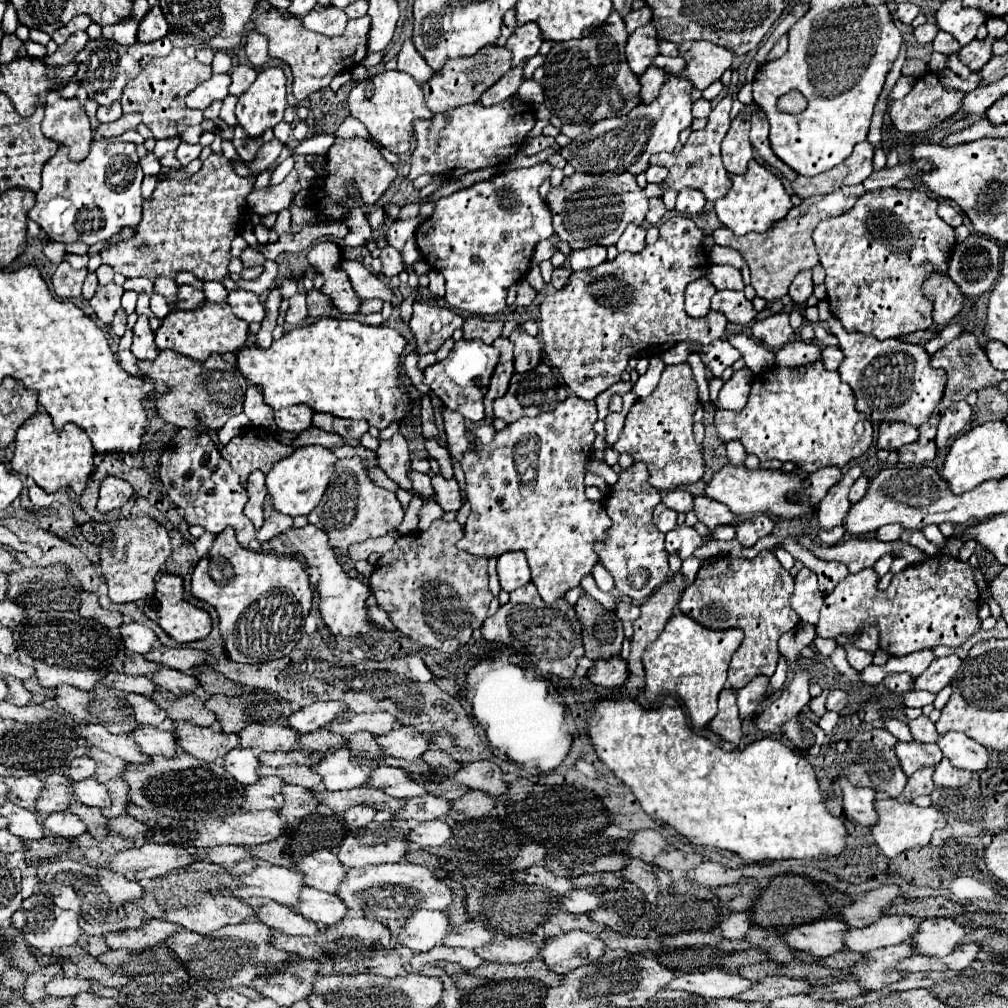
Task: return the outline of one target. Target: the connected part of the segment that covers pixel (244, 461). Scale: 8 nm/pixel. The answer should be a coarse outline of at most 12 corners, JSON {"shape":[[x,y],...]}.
{"shape":[[252,427],[224,445],[220,455],[240,475],[268,473],[288,457],[274,437]]}

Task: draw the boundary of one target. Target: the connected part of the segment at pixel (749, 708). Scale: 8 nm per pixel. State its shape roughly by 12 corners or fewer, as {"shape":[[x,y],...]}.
{"shape":[[758,675],[738,691],[740,719],[758,711],[770,677]]}

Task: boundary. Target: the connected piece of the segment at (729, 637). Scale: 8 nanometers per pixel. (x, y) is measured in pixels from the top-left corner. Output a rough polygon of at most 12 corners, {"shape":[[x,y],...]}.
{"shape":[[674,615],[644,651],[646,699],[708,725],[744,631]]}

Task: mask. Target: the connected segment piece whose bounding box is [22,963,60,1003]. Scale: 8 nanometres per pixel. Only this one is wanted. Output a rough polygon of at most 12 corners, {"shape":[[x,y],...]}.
{"shape":[[60,963],[30,973],[24,983],[28,1003],[40,1001],[44,985],[60,973]]}

